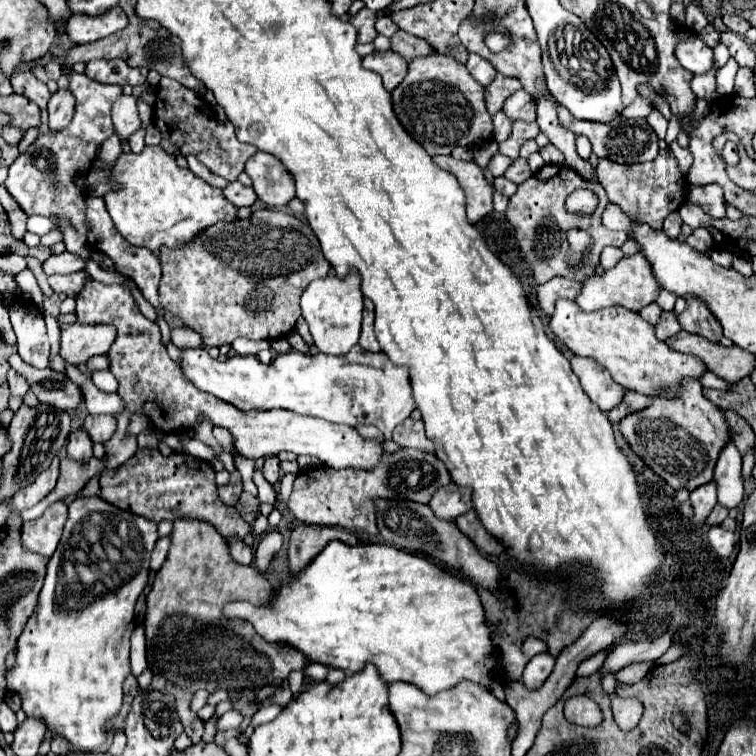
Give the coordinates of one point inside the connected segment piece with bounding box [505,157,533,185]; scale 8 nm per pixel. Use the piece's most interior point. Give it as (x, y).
(518, 171)

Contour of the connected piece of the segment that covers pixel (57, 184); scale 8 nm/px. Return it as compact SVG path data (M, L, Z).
M71 69L63 71L69 73L69 83L73 83L73 95L77 97L75 117L63 131L47 131L39 135L29 149L19 155L9 167L5 187L27 215L67 219L77 233L87 235L87 175L97 157L99 145L115 133L111 123L111 105L121 95L121 87L95 83L87 75L73 73Z

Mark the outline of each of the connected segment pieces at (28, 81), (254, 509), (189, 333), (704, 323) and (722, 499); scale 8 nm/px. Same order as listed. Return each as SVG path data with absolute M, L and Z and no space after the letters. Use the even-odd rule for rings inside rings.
M19 71L11 77L11 85L13 91L19 95L29 97L31 101L35 101L41 109L47 109L47 101L49 101L49 89L45 83L41 83L39 79L35 79L31 75L31 71Z
M243 493L235 509L239 511L239 515L241 515L247 523L253 523L255 517L257 517L257 513L259 513L259 505L261 505L261 503L259 503L257 497L253 497L253 495L249 495L249 493Z
M182 327L171 330L171 341L180 349L202 346L202 337L195 331Z
M687 299L687 305L689 307L681 315L677 315L681 327L687 329L689 333L697 333L711 341L719 341L723 337L721 327L717 319L709 315L709 309L705 307L705 303L697 303L697 299Z
M729 441L717 459L715 481L719 487L719 503L727 509L737 507L743 501L743 479L741 479L741 455L733 441Z

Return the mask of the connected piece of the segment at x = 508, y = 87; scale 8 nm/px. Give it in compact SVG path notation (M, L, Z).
M497 75L487 87L485 87L485 105L487 105L487 111L489 115L493 117L501 107L503 107L503 101L521 89L521 83L513 77L505 77L505 75Z

